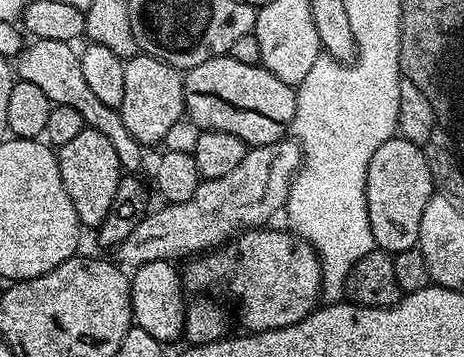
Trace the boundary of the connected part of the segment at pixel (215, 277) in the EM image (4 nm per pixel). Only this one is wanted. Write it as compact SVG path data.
M272 228L244 230L223 247L191 258L188 270L185 268L182 273L185 286L196 289L192 291L212 291L215 285L225 285L236 296L240 321L249 333L297 325L317 308L322 297L316 252L291 232Z

